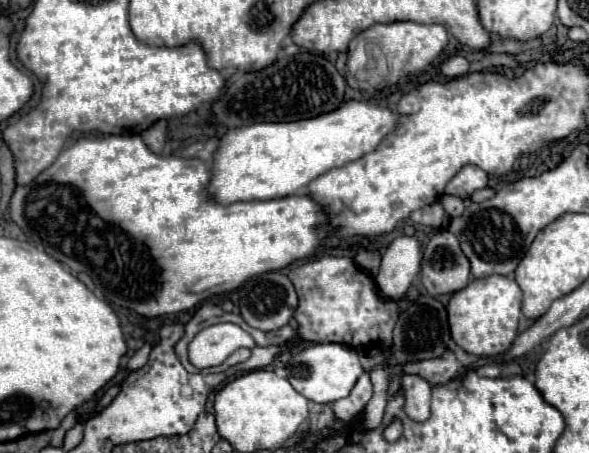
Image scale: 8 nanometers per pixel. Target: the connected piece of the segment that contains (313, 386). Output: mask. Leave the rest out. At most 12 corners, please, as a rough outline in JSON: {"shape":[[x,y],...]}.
{"shape":[[309,345],[287,379],[315,403],[347,397],[363,373],[357,351]]}

